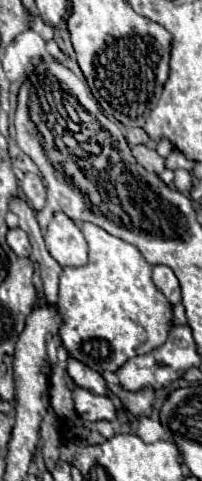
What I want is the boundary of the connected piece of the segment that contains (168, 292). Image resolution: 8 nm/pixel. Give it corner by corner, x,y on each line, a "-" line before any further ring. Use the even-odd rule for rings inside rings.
153,266
153,282
155,286
167,296
167,300
175,306
181,300
181,286
177,276
173,274
173,270
169,270
169,266

